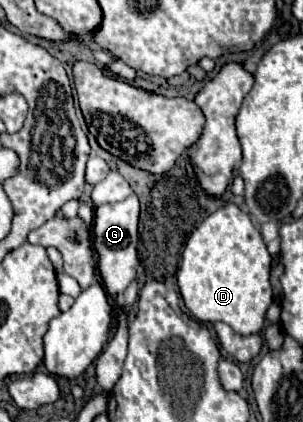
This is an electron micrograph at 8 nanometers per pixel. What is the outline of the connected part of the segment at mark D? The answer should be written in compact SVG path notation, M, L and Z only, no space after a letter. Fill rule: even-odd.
M235 204L213 212L187 240L179 266L179 292L193 318L199 322L225 322L235 332L259 334L265 326L267 308L273 302L269 284L271 254L259 226Z

